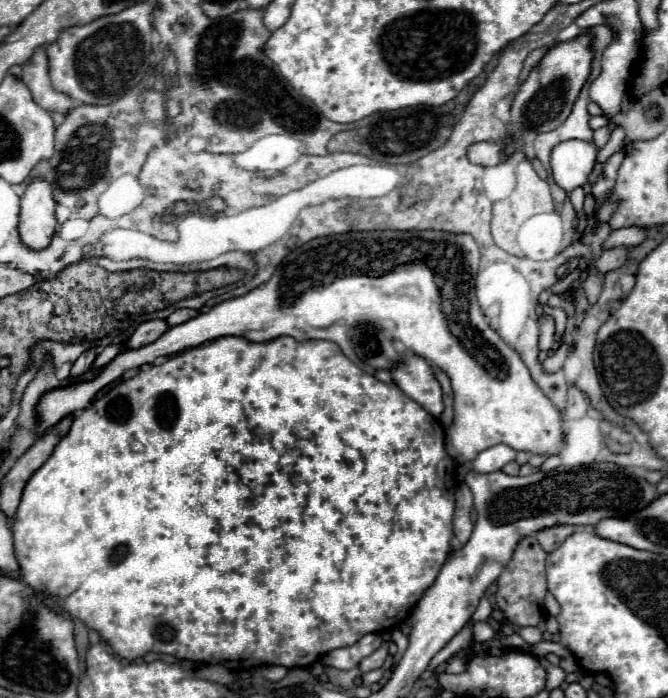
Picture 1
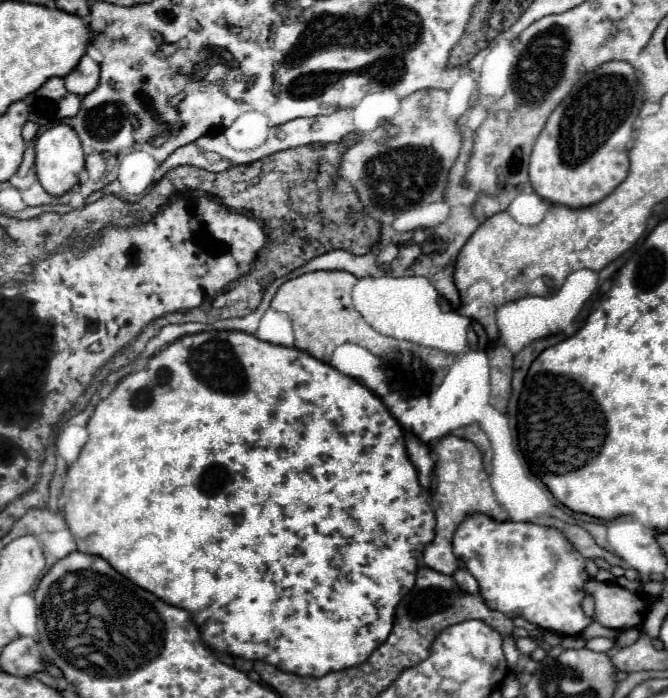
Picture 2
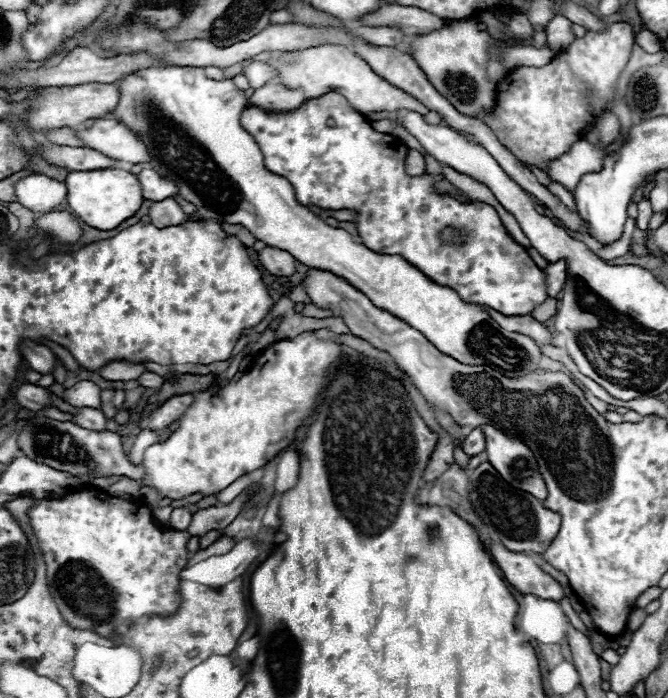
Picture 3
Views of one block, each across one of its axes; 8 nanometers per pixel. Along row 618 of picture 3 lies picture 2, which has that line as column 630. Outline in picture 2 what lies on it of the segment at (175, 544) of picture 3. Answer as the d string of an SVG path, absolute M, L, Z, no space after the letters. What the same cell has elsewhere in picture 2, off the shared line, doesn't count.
M606 62L592 74L584 74L572 88L570 96L550 114L542 134L538 136L530 156L530 184L534 192L550 204L568 208L586 208L604 200L628 174L628 142L634 134L634 120L642 108L642 98L636 96L636 70L628 62Z

